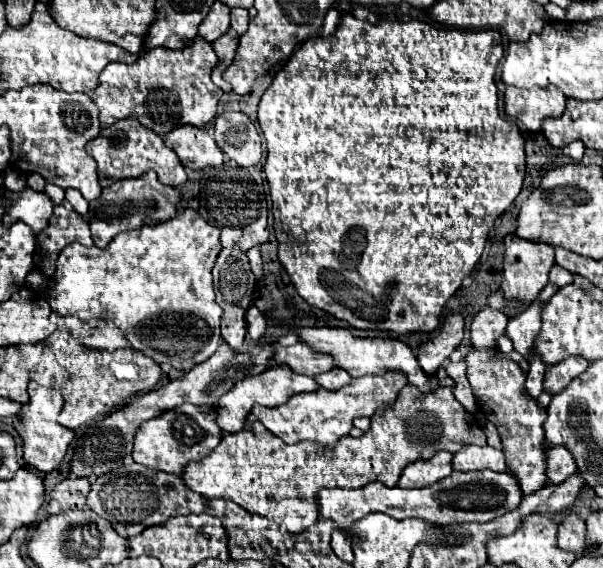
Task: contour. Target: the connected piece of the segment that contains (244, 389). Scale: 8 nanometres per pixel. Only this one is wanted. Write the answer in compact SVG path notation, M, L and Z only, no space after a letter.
M269 367L267 371L253 375L253 377L245 377L241 381L237 381L233 385L231 391L227 391L223 395L223 399L219 399L217 405L213 405L215 413L217 413L217 425L221 429L221 433L237 433L243 429L245 419L249 415L249 411L255 405L265 405L265 407L277 407L287 403L287 399L291 395L297 393L309 393L315 391L319 385L313 381L313 377L303 377L303 375L295 375L289 367Z

